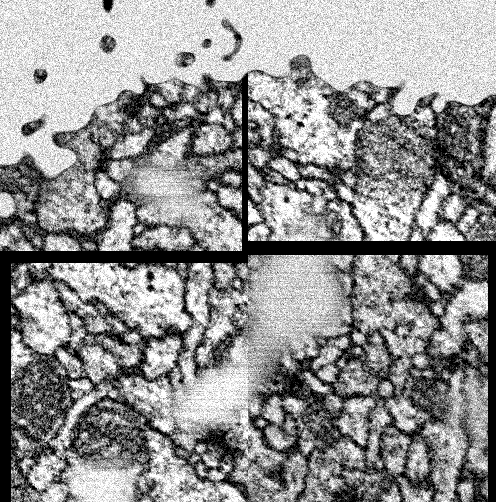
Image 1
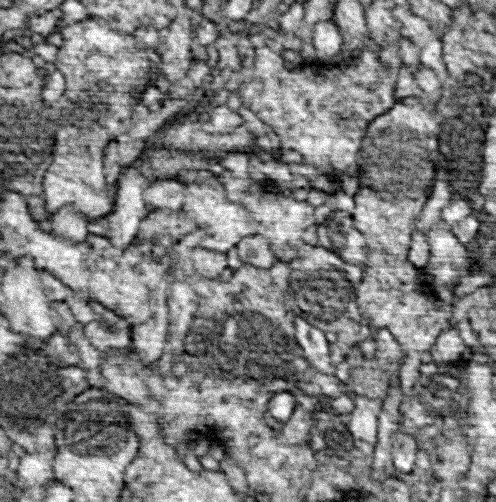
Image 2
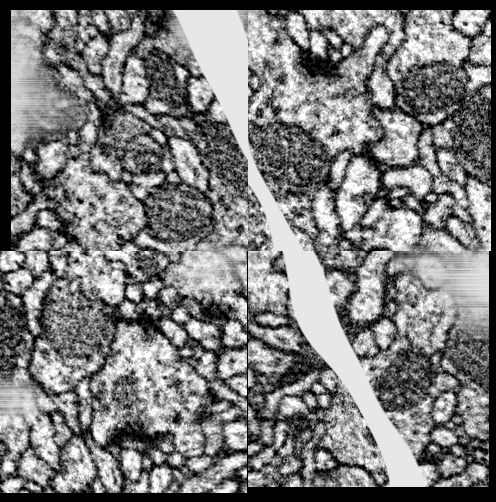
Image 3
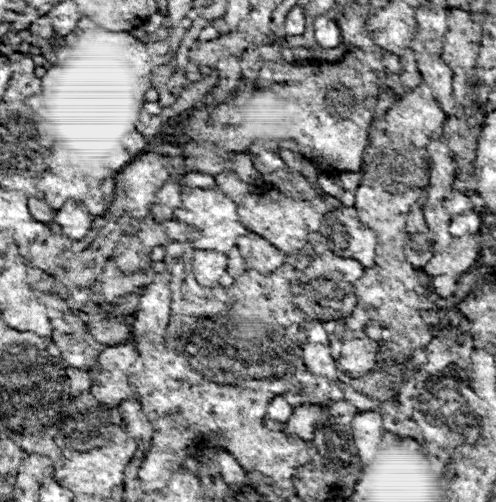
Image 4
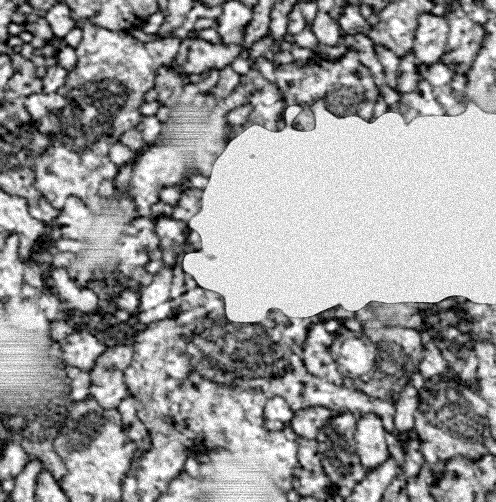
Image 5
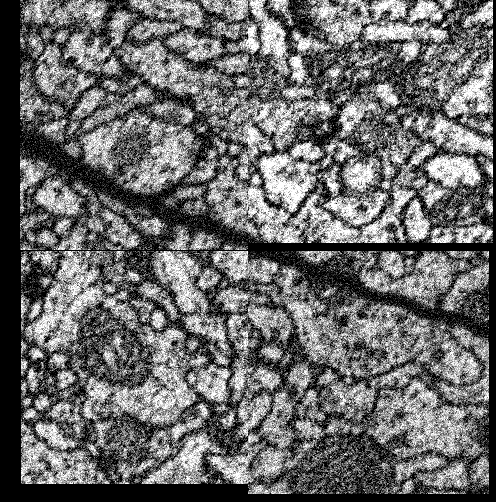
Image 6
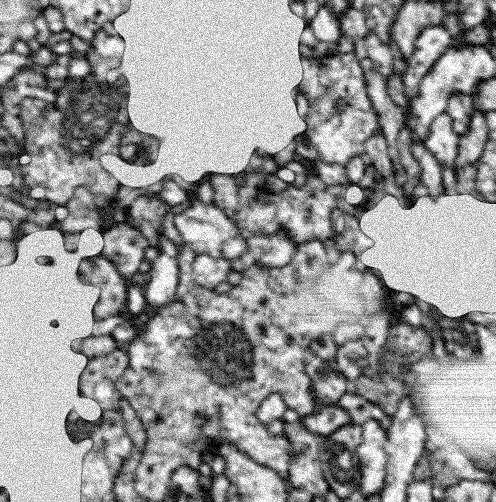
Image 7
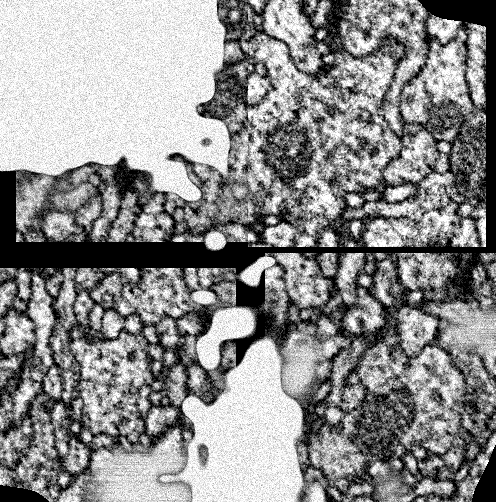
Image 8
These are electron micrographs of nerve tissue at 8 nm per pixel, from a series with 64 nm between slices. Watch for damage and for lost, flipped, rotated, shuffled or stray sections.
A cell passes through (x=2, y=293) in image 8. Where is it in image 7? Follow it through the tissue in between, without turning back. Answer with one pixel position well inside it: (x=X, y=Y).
(x=471, y=145)

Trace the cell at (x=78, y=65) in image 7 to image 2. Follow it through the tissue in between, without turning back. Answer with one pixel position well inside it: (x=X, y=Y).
(x=48, y=53)

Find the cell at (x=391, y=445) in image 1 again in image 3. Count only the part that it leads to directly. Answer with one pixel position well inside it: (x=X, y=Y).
(x=95, y=50)

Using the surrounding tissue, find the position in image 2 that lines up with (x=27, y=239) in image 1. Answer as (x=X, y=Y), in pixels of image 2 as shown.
(x=33, y=222)

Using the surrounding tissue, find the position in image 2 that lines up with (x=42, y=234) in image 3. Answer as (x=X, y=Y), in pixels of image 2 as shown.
(x=447, y=272)

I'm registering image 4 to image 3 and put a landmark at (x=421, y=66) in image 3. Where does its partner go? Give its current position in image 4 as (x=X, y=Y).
(x=102, y=447)

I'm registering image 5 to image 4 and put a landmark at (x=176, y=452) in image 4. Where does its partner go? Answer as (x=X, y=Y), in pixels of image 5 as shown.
(x=176, y=452)

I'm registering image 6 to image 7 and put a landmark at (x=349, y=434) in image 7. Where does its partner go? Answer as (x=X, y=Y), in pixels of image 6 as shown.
(x=435, y=192)

